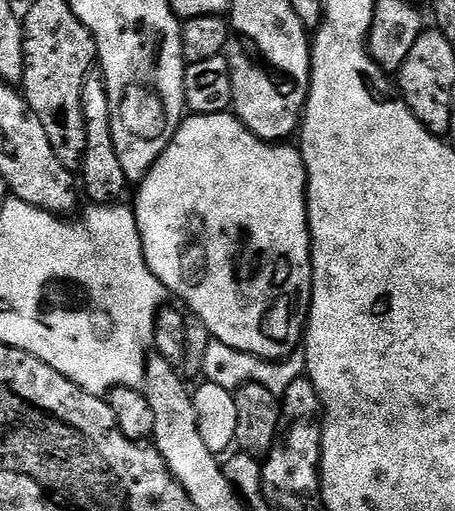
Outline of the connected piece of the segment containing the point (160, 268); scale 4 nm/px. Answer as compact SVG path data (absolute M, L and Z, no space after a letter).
M234 113L225 114L191 114L184 117L179 123L179 127L175 130L175 135L171 143L165 148L165 152L153 164L153 168L148 170L147 175L142 182L138 183L137 190L139 195L133 201L133 209L135 211L135 219L137 220L137 228L141 232L141 244L143 245L143 255L149 264L149 268L157 276L157 280L161 280L163 287L172 295L175 294L181 301L187 302L186 309L190 311L194 317L200 318L205 324L205 328L209 328L212 339L217 342L229 344L229 348L237 348L241 352L249 352L258 358L268 358L270 362L277 362L281 358L287 358L290 354L296 353L300 349L301 343L305 338L307 329L307 311L311 308L311 229L307 226L307 173L305 172L305 164L303 156L298 149L291 144L276 144L273 142L263 142L257 136L253 136L253 132L249 132L249 128L245 128L245 124L241 124Z

